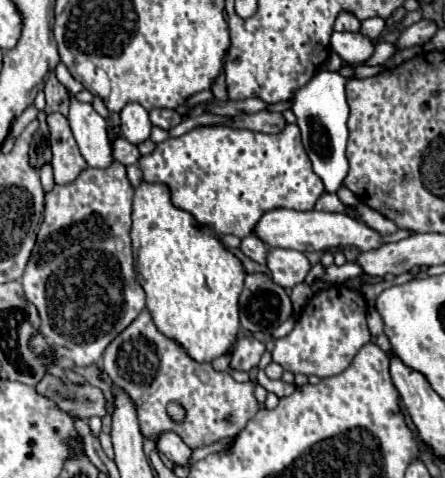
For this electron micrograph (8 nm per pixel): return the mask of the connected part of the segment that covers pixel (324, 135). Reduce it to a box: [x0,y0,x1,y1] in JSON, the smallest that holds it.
[292,70,348,194]

